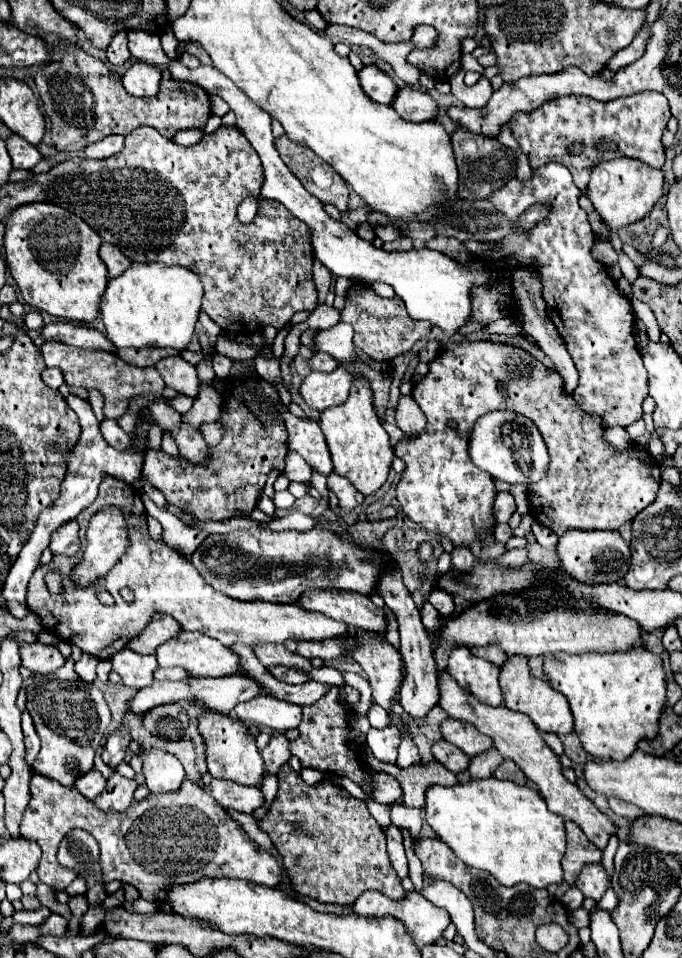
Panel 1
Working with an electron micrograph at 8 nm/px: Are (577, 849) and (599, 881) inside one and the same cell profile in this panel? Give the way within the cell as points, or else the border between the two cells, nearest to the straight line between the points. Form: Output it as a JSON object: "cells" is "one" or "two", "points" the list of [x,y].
{"cells":"two","points":[[576,885],[579,873],[582,872],[582,868],[584,868],[584,866],[590,864],[602,864]]}

